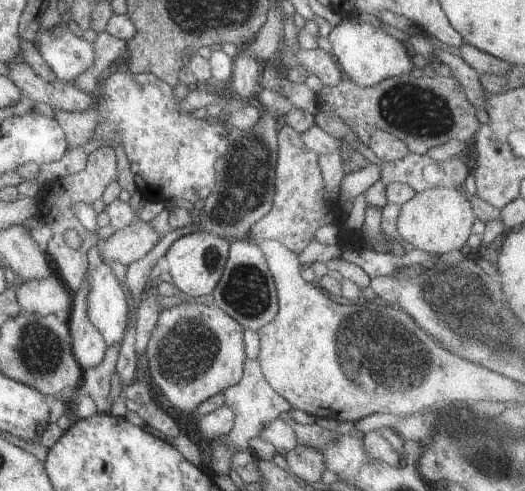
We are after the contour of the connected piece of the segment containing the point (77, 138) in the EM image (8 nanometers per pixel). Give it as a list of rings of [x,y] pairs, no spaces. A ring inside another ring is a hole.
[[[95,107],[85,112],[67,112],[56,110],[51,112],[54,120],[63,128],[68,146],[83,148],[93,138],[95,128],[101,122],[101,116]]]

